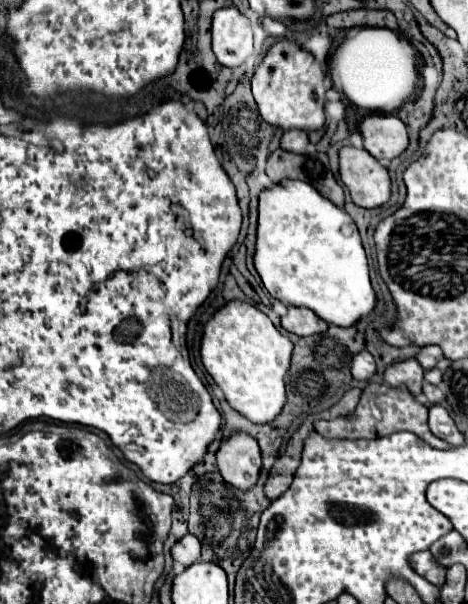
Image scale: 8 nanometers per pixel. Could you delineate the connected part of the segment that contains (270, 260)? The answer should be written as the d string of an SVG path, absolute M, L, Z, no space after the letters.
M285 180L259 194L253 264L273 298L307 306L329 324L351 326L375 306L367 256L355 222L307 182Z

